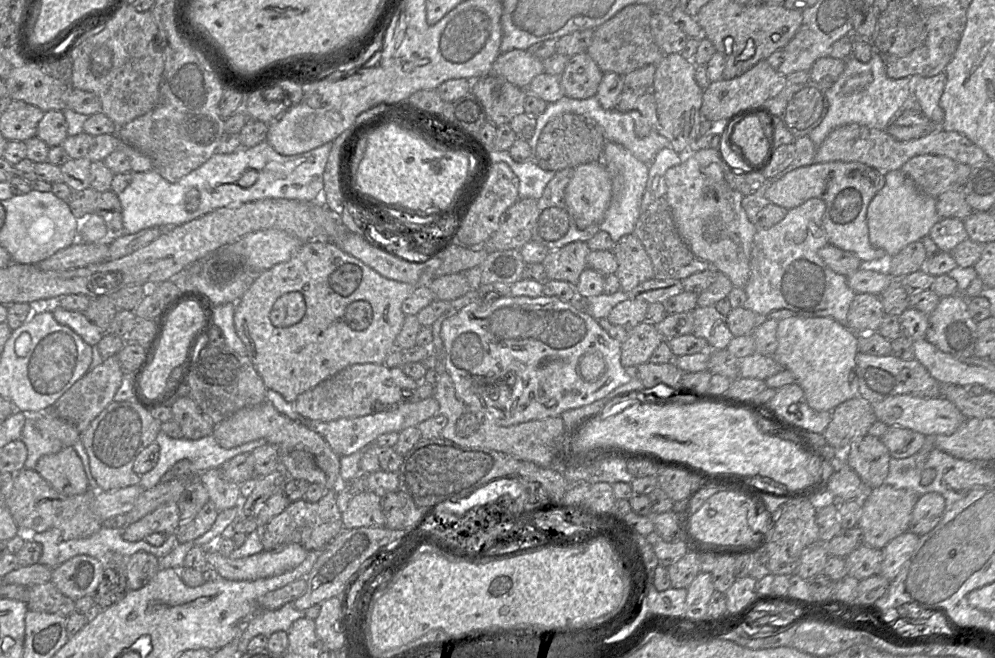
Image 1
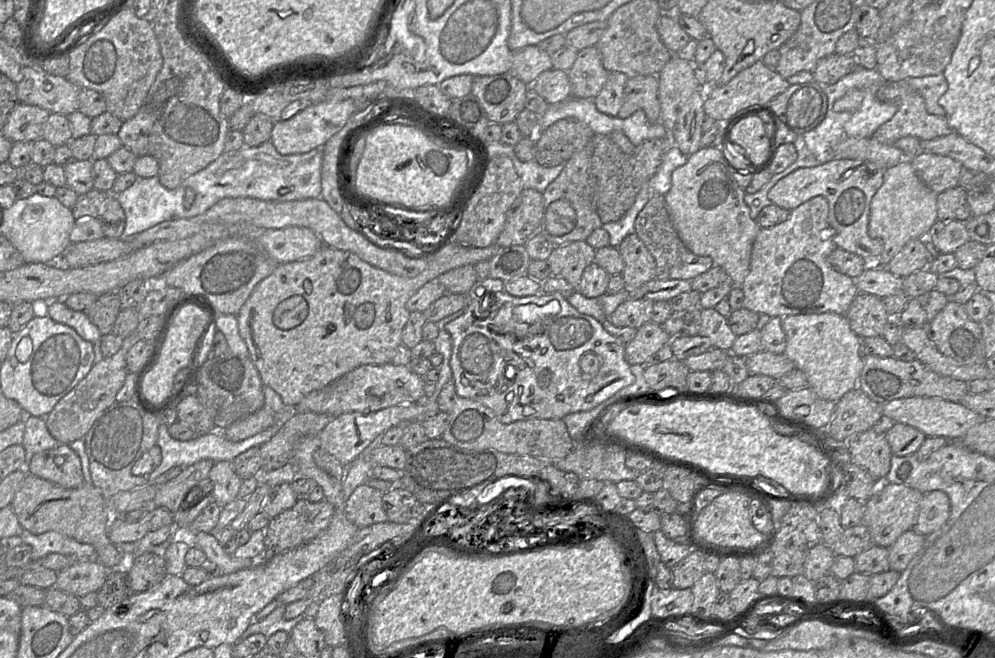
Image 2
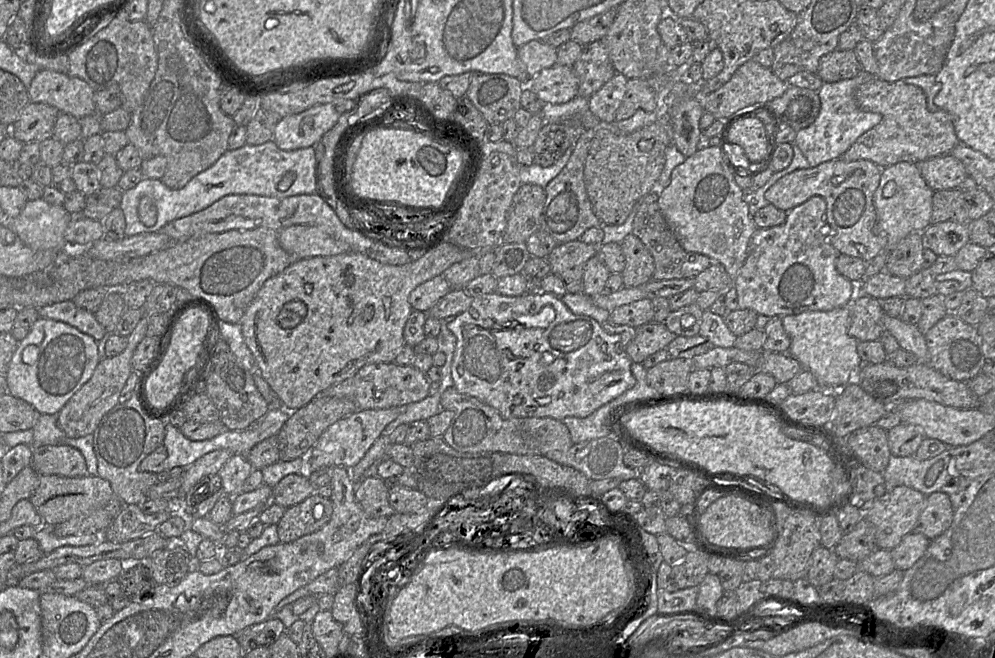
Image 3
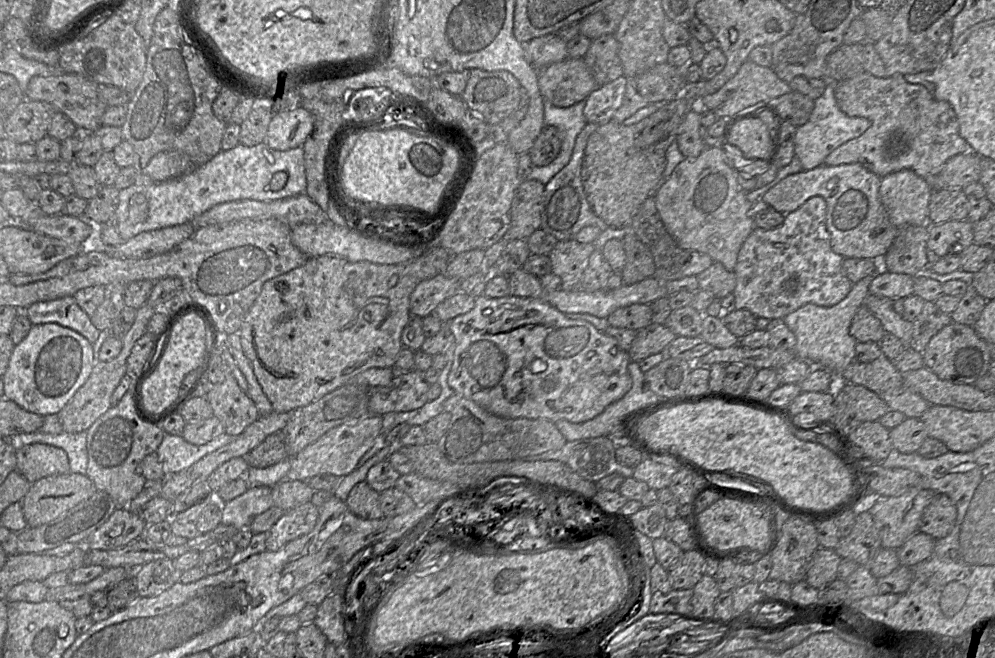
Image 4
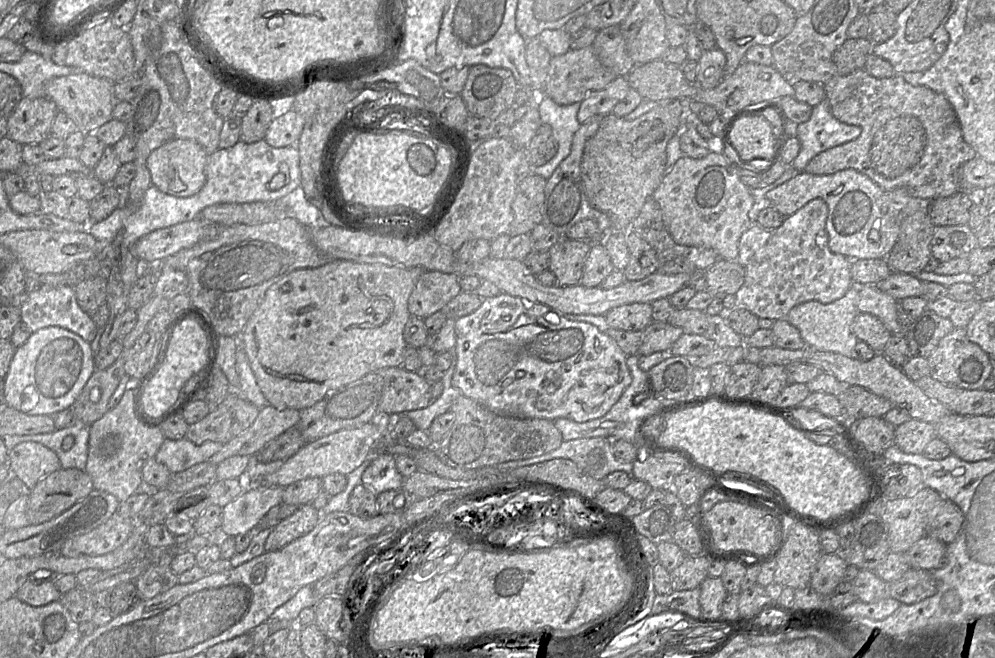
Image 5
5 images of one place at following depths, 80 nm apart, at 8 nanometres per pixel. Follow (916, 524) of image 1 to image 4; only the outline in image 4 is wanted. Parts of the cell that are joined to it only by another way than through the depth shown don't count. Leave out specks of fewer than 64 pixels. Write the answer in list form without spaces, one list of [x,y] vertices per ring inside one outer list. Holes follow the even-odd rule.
[[[936,494],[923,512],[919,531],[934,539],[941,539],[951,532],[956,519],[957,507],[955,503],[945,494]]]

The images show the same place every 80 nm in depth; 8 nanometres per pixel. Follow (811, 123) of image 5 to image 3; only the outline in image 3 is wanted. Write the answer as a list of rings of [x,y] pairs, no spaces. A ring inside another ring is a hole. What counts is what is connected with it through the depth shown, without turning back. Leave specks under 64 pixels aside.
[[[862,71],[855,77],[837,82],[824,82],[818,90],[821,108],[815,121],[806,128],[796,131],[794,144],[808,160],[810,167],[841,158],[843,153],[866,131],[876,126],[882,116],[860,109],[855,100],[857,88],[876,75]]]

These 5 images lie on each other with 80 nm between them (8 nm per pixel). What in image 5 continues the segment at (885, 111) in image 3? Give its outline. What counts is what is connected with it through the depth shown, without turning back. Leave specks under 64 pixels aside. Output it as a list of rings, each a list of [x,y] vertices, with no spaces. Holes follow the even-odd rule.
[[[865,69],[847,75],[835,75],[823,85],[832,115],[842,123],[859,126],[861,134],[852,141],[814,156],[806,165],[805,172],[829,175],[844,169],[854,169],[885,191],[906,187],[914,196],[925,201],[949,197],[963,190],[959,170],[977,153],[964,141],[957,115],[943,94],[928,87],[913,86],[902,74],[877,78]]]

